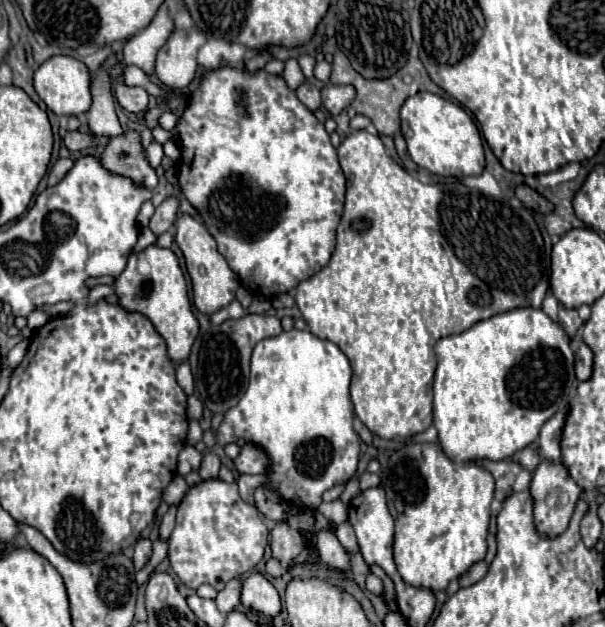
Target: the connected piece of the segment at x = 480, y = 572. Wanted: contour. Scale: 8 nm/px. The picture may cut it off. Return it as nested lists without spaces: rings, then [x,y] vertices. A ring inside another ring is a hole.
[[[476,562],[474,566],[470,566],[470,570],[468,570],[466,574],[462,574],[462,576],[458,578],[458,584],[460,584],[460,586],[472,586],[474,582],[478,582],[478,580],[486,574],[486,570],[488,570],[486,562]]]

